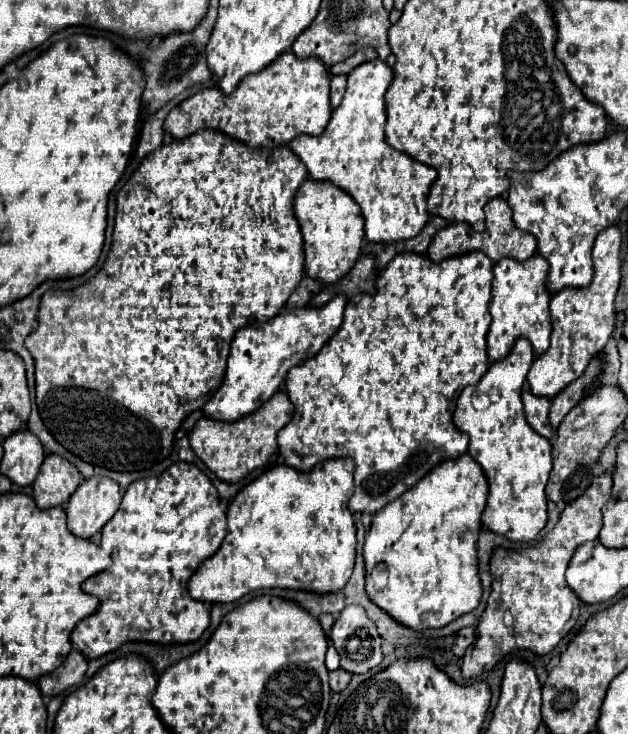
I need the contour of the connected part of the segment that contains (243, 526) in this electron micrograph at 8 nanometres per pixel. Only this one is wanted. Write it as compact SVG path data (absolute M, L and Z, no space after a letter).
M352 458L324 460L310 472L298 472L290 466L274 466L240 490L227 507L222 507L226 512L226 538L220 550L188 580L190 596L200 602L226 604L262 588L290 588L314 594L332 594L340 590L354 568L356 526L348 508L348 500L354 494L352 472Z

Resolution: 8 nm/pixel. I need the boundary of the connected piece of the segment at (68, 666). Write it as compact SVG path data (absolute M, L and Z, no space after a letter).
M72 650L68 654L68 658L64 660L62 668L56 668L52 674L46 674L46 676L42 676L38 680L40 692L44 696L58 696L58 694L62 694L70 686L82 682L84 674L86 674L86 668L88 668L88 660L78 650Z

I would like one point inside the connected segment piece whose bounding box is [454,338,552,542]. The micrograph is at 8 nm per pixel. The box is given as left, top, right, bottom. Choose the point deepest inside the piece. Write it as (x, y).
(516, 461)

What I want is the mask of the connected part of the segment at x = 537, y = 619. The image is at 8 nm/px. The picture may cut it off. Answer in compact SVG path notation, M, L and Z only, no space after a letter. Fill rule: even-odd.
M608 472L598 476L580 498L572 500L564 508L556 528L548 532L548 536L540 544L536 544L542 550L494 550L490 558L492 592L488 606L476 626L476 642L466 650L462 658L460 668L464 680L492 670L494 664L498 664L514 650L532 650L534 654L544 656L554 650L554 646L570 632L580 616L580 600L568 588L564 572L574 550L580 544L598 538L602 526L602 506L610 498L610 488L612 476ZM508 616L512 622L506 620Z

